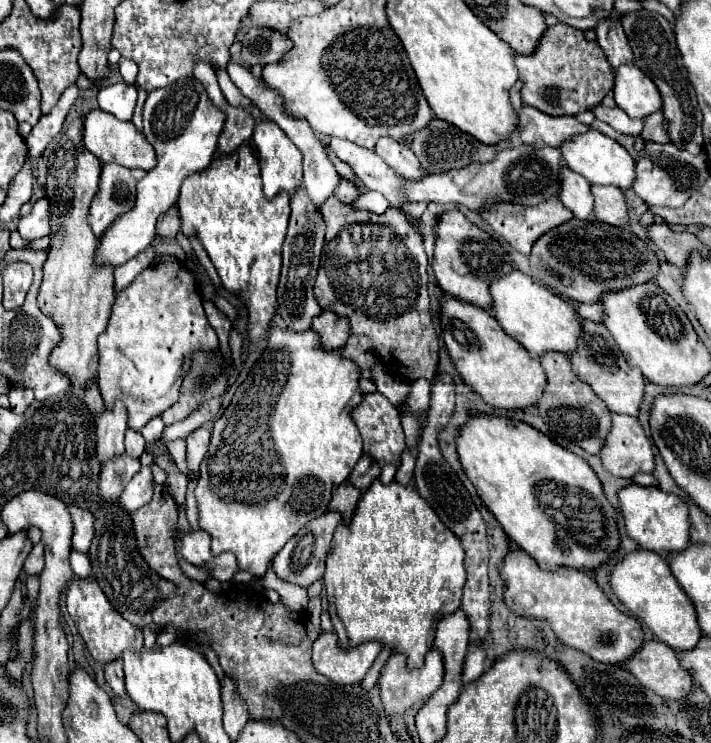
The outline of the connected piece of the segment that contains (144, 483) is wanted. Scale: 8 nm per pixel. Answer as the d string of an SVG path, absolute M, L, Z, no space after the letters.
M142 466L138 474L134 474L134 478L128 482L128 486L122 492L120 498L120 506L134 514L140 506L148 504L148 500L152 500L154 494L154 478L152 478L152 466Z

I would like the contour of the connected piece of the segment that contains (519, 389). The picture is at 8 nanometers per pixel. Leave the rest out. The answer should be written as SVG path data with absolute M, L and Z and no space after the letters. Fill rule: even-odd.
M448 298L442 304L442 330L446 348L454 360L464 382L478 392L486 404L498 410L524 410L536 406L544 392L546 372L538 358L532 358L528 350L508 336L498 320L478 306L462 302L458 298ZM454 324L454 332L452 332Z

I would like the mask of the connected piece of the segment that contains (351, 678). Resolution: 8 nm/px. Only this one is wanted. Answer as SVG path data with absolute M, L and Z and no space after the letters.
M334 630L322 632L312 648L314 668L338 684L356 684L370 670L372 662L380 654L380 644L368 642L360 644L360 648L344 648L338 646L338 634Z

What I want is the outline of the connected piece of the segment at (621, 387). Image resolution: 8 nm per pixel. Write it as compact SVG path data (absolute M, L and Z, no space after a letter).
M582 320L582 336L578 342L578 350L570 354L572 368L580 380L588 382L592 390L606 402L606 406L616 412L616 414L628 414L628 416L638 416L640 414L640 404L644 398L644 376L638 368L630 368L624 360L624 354L612 340L610 332L606 330L604 324L594 324L590 320Z

